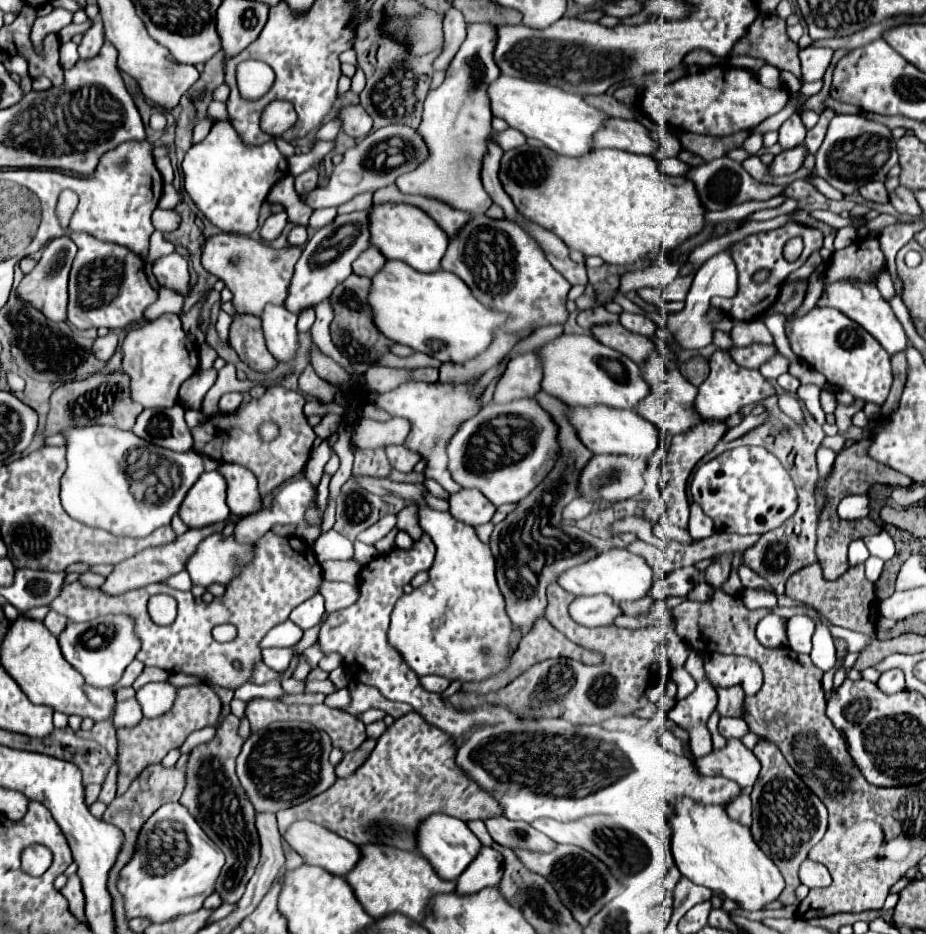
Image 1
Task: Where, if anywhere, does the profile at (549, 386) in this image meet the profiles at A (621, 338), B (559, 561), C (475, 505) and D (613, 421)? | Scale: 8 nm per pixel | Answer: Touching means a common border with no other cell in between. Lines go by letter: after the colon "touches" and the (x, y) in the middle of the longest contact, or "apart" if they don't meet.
A: touches (613, 349)
B: touches (554, 396)
C: apart
D: touches (601, 404)

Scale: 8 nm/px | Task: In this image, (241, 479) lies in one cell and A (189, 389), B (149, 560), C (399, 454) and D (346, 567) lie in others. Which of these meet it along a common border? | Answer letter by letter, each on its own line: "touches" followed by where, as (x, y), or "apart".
A: apart
B: touches (239, 514)
C: apart
D: apart

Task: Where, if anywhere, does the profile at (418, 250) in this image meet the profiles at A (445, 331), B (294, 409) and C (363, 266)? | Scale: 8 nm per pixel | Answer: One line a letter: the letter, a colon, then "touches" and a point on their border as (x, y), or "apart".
A: touches (412, 266)
B: apart
C: touches (379, 250)

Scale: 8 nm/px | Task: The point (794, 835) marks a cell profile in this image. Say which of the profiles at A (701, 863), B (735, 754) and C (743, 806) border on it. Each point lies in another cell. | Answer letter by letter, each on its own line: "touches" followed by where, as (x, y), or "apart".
A: touches (771, 860)
B: touches (760, 768)
C: touches (751, 810)

